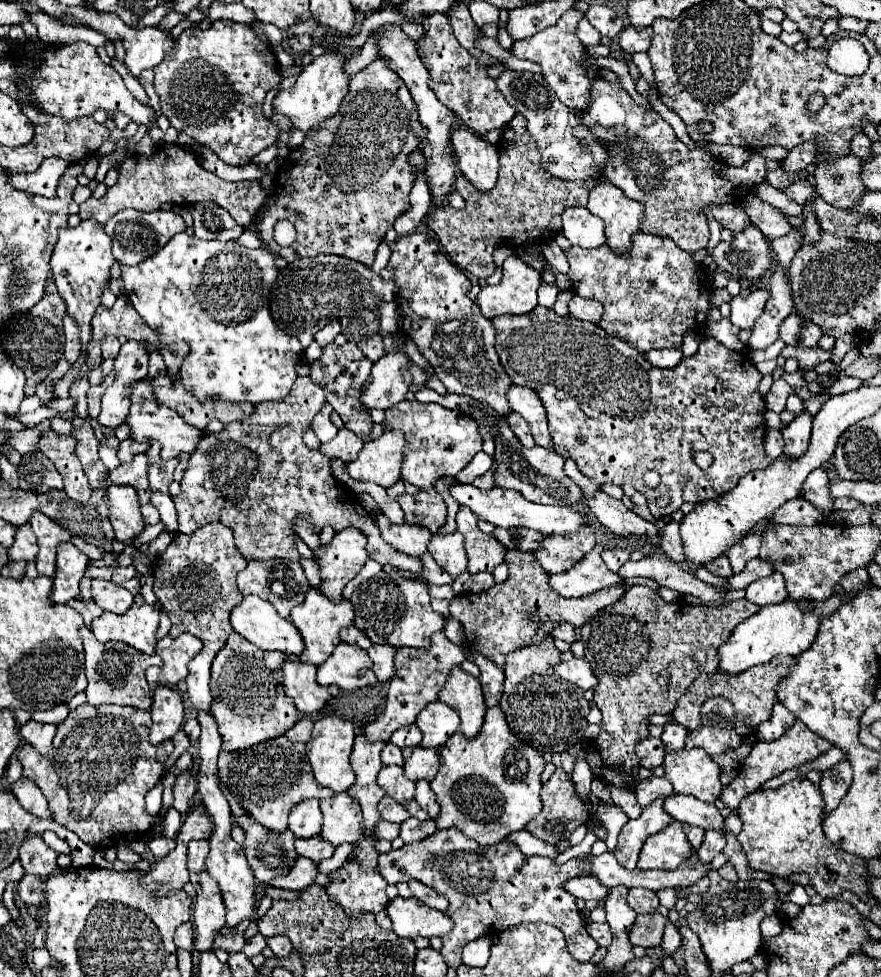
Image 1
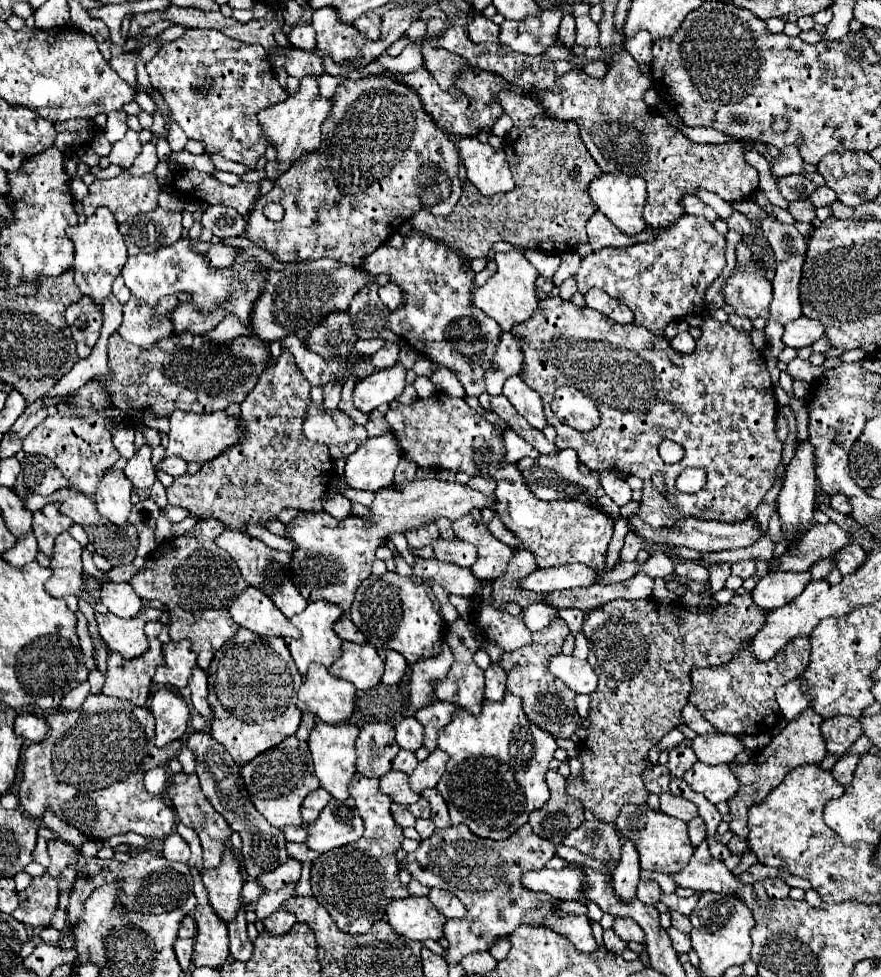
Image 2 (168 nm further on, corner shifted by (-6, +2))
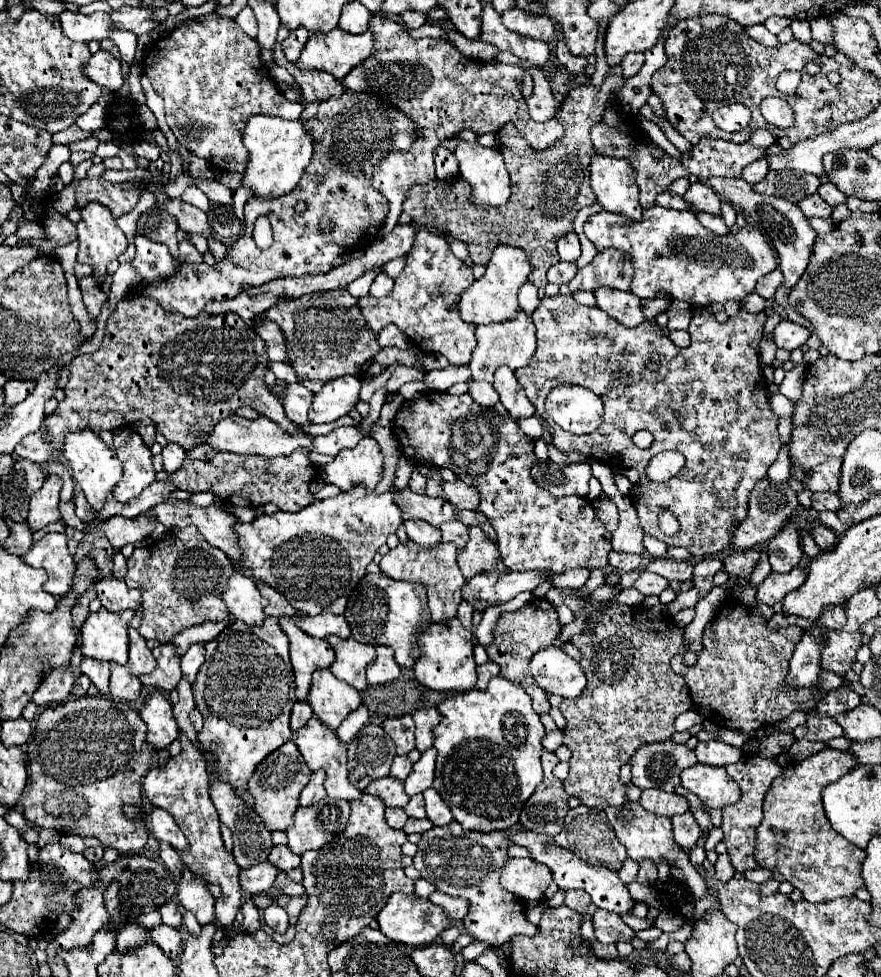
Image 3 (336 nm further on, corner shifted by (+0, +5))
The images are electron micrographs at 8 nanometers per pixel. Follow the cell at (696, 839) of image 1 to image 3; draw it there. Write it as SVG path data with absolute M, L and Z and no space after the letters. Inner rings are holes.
M691 813L671 817L671 823L673 823L673 839L683 849L691 849L697 843L697 839L701 837L701 829Z

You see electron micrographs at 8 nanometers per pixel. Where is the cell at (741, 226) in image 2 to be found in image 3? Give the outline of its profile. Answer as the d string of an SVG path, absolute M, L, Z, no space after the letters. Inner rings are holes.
M691 183L687 193L683 195L683 199L693 207L693 213L699 211L707 211L707 213L721 213L721 201L717 197L717 193L705 185L705 183Z

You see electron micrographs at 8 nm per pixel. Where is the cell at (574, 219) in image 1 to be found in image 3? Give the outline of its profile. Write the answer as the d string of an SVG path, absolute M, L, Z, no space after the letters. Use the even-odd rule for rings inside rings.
M659 205L645 209L645 219L641 221L601 211L587 219L585 235L599 253L619 249L631 257L635 267L631 291L641 299L665 295L693 307L743 301L755 291L757 279L777 267L771 247L753 225L747 223L737 233L717 237L691 211L675 211Z

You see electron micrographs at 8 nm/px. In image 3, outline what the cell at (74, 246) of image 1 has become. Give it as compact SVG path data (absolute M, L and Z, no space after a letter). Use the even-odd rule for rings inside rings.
M91 201L81 209L81 221L77 223L79 237L79 263L93 267L93 277L101 283L107 275L109 261L117 259L127 249L127 237L119 229L109 209L97 201Z

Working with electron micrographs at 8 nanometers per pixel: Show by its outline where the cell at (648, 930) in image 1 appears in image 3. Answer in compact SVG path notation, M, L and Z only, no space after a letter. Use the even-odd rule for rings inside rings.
M597 909L591 923L595 929L595 939L599 943L619 943L631 941L635 937L631 927L627 927L617 913L605 913L603 909Z

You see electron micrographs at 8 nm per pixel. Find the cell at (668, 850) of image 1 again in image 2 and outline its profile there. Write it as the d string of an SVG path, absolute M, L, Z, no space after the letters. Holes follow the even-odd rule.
M627 804L621 808L619 816L615 820L617 828L633 842L637 842L637 852L639 852L639 862L643 870L657 870L657 872L677 872L681 870L691 854L693 854L693 844L687 836L687 824L681 820L675 820L663 812L651 812L645 804L643 806L633 806Z

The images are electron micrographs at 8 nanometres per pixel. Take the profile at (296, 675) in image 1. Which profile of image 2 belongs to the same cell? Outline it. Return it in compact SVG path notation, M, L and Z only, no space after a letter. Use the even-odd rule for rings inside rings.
M309 664L307 676L297 692L301 712L311 712L327 724L343 722L351 716L355 704L355 686L335 678L323 664Z

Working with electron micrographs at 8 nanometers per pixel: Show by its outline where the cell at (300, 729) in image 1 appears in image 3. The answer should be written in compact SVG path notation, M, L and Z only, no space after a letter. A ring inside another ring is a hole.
M297 701L297 703L293 705L293 711L291 711L291 729L293 729L293 731L295 731L295 729L301 729L311 717L313 717L311 707L309 707L307 703Z

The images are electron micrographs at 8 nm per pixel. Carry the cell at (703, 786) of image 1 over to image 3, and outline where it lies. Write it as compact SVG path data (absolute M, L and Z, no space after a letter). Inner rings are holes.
M697 763L681 773L681 785L695 793L705 809L733 805L741 799L737 783L727 775L725 767L709 767Z

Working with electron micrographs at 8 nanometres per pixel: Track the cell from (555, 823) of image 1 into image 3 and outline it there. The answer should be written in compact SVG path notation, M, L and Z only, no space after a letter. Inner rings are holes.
M543 749L541 751L541 765L543 765L543 781L537 785L533 797L525 803L525 809L521 811L519 823L525 829L547 833L551 837L559 835L563 829L563 819L569 811L567 799L569 795L563 789L563 781L559 781L553 775L553 767L559 763L557 755L553 751Z

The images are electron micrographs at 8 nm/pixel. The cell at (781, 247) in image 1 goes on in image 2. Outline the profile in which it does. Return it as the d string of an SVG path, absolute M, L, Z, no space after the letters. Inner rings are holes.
M741 200L741 201L734 201L731 202L733 209L741 212L750 219L755 219L757 221L761 221L767 213L767 210L759 210L760 208L757 204L753 203L750 200ZM760 214L760 215L757 215Z

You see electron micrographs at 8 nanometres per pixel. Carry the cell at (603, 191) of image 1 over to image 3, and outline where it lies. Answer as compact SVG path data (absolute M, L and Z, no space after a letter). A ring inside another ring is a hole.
M595 153L591 161L591 189L607 211L625 213L635 221L641 219L643 207L639 205L635 169L629 159Z

